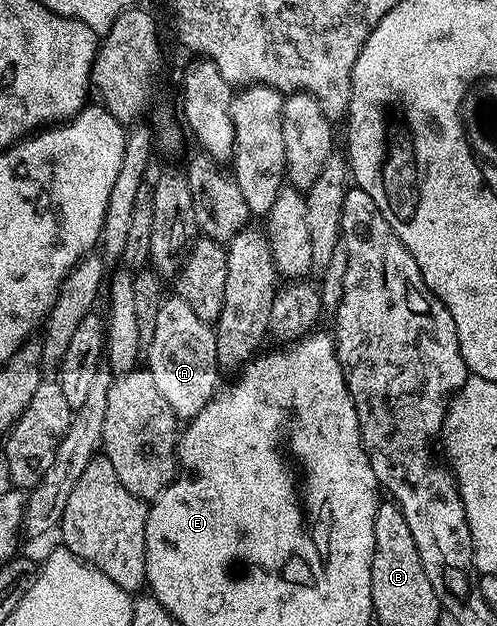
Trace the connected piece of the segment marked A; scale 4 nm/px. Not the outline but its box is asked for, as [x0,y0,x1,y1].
[146,296,220,422]

